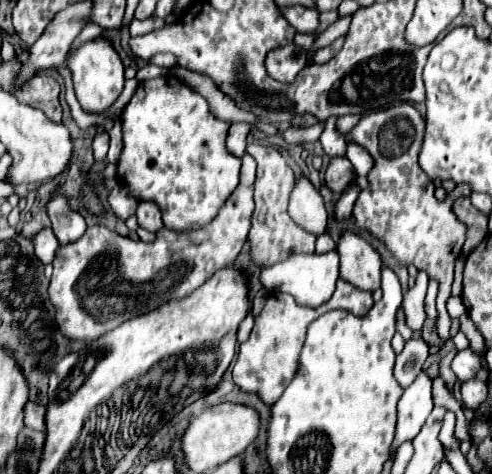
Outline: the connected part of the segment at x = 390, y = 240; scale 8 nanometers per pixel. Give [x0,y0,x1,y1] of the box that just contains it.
[347,103,467,341]

